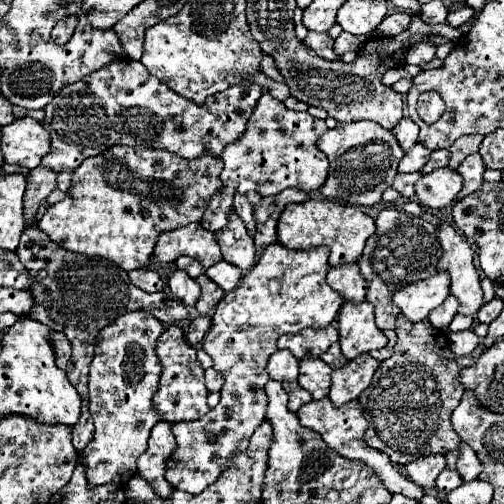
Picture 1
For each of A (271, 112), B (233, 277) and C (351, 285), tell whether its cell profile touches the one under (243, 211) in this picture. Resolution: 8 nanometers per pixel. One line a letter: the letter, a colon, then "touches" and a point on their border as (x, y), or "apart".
A: touches (245, 194)
B: apart
C: apart

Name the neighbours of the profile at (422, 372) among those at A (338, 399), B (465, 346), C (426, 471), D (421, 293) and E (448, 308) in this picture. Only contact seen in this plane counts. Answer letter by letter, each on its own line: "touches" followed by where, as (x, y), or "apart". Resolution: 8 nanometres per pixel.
A: touches (370, 382)
B: touches (452, 350)
C: touches (423, 456)
D: touches (410, 320)
E: touches (434, 326)

